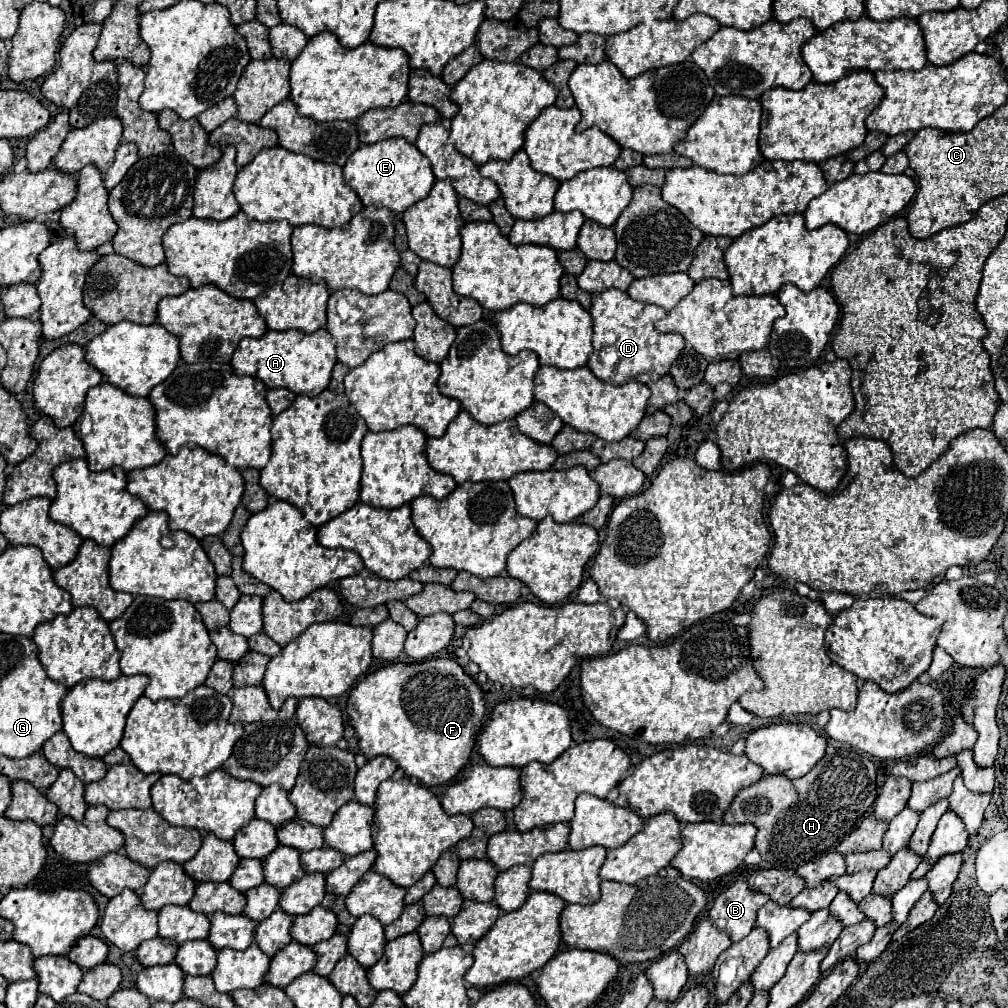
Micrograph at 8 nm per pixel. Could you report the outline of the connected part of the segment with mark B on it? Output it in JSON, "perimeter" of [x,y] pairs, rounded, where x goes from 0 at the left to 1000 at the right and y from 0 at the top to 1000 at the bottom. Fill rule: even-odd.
{"perimeter":[[[732,873],[708,893],[702,909],[714,923],[724,927],[726,935],[730,935],[744,927],[750,915],[750,905],[762,893],[760,887],[744,883],[740,873]]]}

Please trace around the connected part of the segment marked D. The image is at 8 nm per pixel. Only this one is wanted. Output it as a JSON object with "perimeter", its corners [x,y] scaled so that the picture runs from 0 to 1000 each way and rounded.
{"perimeter":[[[617,288],[595,290],[587,296],[587,304],[583,310],[589,319],[589,347],[583,353],[583,365],[599,379],[615,383],[625,377],[639,381],[655,377],[663,371],[663,365],[679,345],[679,335],[675,331],[657,331],[649,325],[649,319],[661,313],[659,306],[643,300],[625,298],[623,292]]]}

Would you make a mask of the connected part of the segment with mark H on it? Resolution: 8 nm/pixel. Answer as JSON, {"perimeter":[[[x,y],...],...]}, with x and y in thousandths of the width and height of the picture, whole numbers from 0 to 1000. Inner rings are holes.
{"perimeter":[[[821,734],[817,752],[800,770],[790,774],[774,768],[758,770],[758,774],[736,782],[728,790],[724,802],[718,806],[716,815],[748,817],[752,821],[748,841],[752,841],[756,851],[770,861],[792,861],[794,857],[800,857],[802,853],[808,853],[817,845],[829,841],[829,837],[833,837],[833,833],[837,833],[837,829],[863,806],[869,790],[869,760],[865,758],[863,750],[847,746],[847,742],[841,738],[829,738],[827,734]]]}

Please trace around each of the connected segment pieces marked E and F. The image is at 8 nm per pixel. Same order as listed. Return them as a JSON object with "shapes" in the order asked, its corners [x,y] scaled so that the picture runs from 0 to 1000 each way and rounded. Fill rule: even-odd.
{"shapes":[[[[385,137],[357,145],[341,163],[341,179],[355,190],[361,204],[381,204],[391,212],[399,212],[403,206],[425,194],[433,177],[425,157],[421,157],[411,143],[401,137]]],[[[425,653],[407,659],[393,657],[365,669],[349,683],[343,706],[345,716],[353,724],[357,746],[365,754],[373,750],[385,750],[395,758],[395,762],[401,764],[405,772],[415,774],[423,782],[444,778],[462,760],[472,736],[472,728],[482,712],[480,692],[474,679],[450,655],[437,653]]]]}

